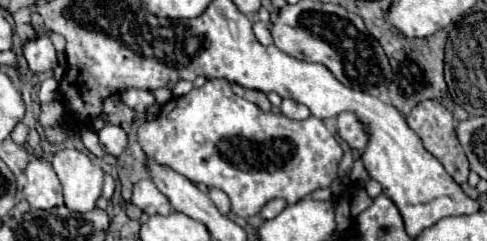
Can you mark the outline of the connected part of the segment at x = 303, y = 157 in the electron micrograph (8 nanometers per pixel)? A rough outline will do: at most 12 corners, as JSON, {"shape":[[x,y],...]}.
{"shape":[[210,79],[142,151],[240,217],[338,179],[342,147]]}

